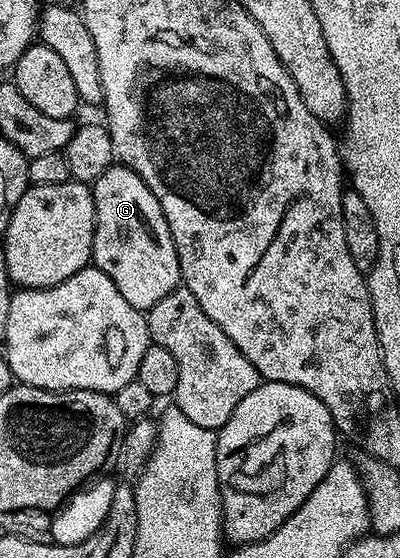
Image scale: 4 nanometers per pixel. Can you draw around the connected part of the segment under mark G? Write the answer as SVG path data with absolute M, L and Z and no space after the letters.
M119 162L113 163L91 189L96 211L91 263L118 286L130 306L153 308L182 284L174 238L158 198L133 168Z

